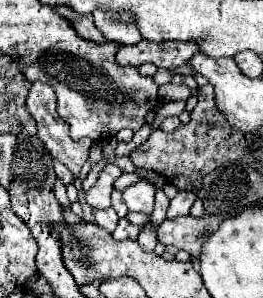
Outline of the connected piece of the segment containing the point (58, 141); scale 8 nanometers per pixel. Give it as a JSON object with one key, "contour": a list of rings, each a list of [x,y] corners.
{"contour":[[[34,82],[32,84],[28,100],[26,100],[26,108],[32,114],[32,118],[36,120],[36,124],[38,124],[38,138],[46,144],[48,152],[52,154],[52,158],[62,162],[62,164],[66,164],[68,170],[74,176],[78,176],[82,164],[88,160],[88,152],[90,152],[90,146],[92,146],[93,141],[88,137],[83,137],[78,142],[74,142],[70,138],[70,126],[66,126],[66,122],[58,116],[58,112],[56,112],[56,94],[54,94],[54,90],[48,84],[42,84],[42,82]]]}

